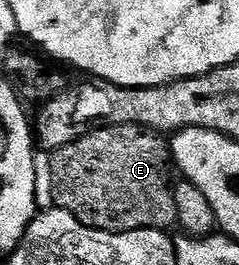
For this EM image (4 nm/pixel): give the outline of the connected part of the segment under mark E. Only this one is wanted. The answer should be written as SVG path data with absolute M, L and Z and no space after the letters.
M137 123L129 125L117 125L116 127L99 127L96 131L90 131L85 137L65 145L61 149L50 152L53 165L53 197L55 207L61 211L68 211L77 221L81 221L85 227L92 227L98 231L167 231L174 228L177 223L177 201L175 200L176 184L171 183L171 171L173 175L173 160L168 140L158 131L152 131L150 127L141 127Z

